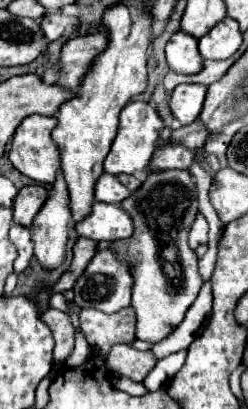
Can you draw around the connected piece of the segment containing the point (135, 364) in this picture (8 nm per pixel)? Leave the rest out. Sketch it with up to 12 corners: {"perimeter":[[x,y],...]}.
{"perimeter":[[131,346],[113,348],[107,368],[143,382],[157,360]]}

